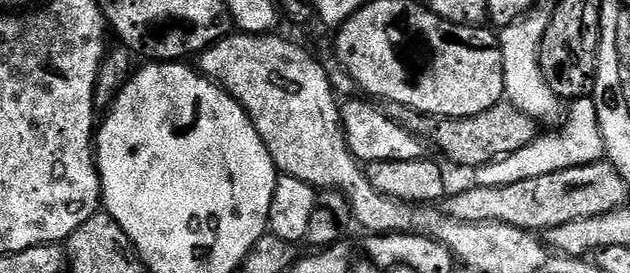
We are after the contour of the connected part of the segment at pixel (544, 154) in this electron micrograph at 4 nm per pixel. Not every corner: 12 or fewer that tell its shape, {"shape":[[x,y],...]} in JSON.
{"shape":[[595,98],[553,135],[475,170],[498,188],[605,158]]}

